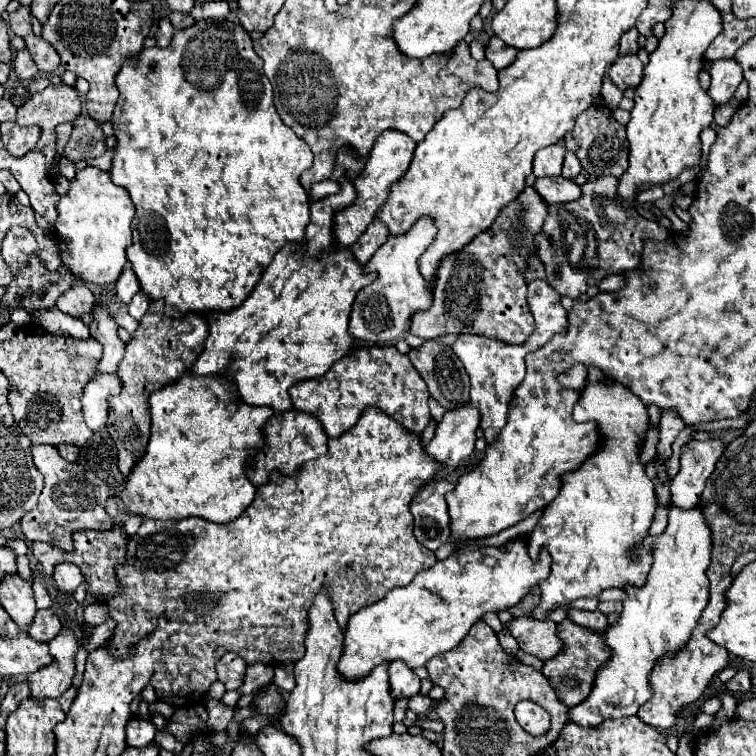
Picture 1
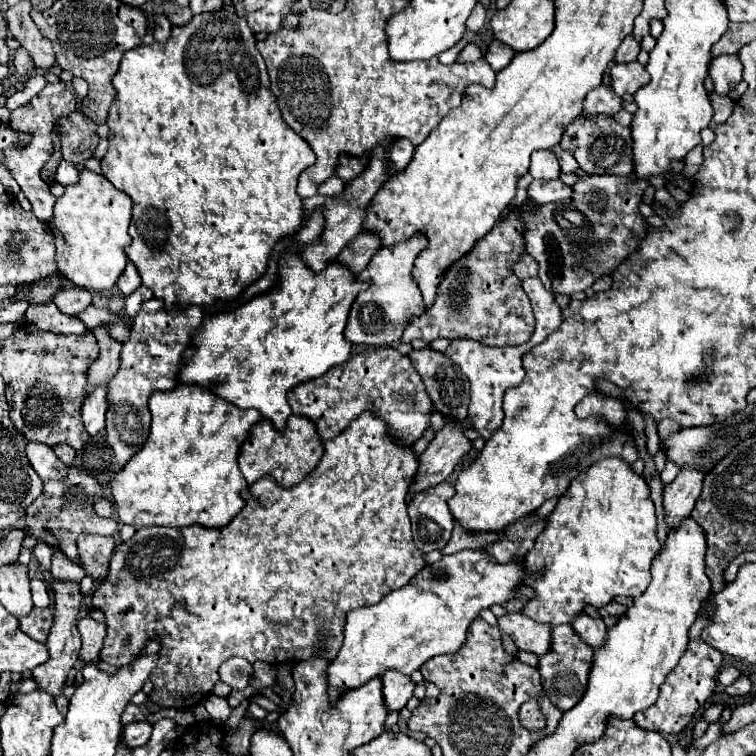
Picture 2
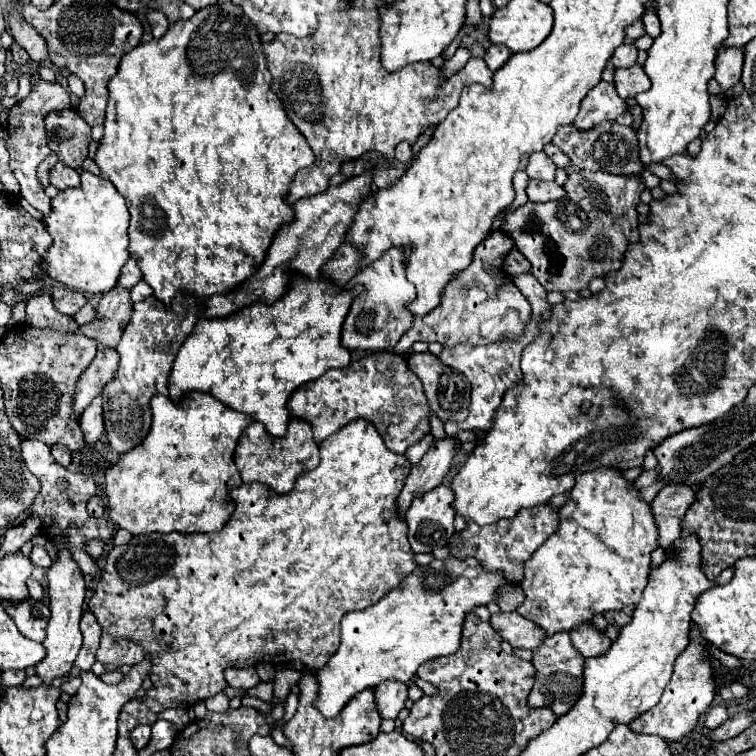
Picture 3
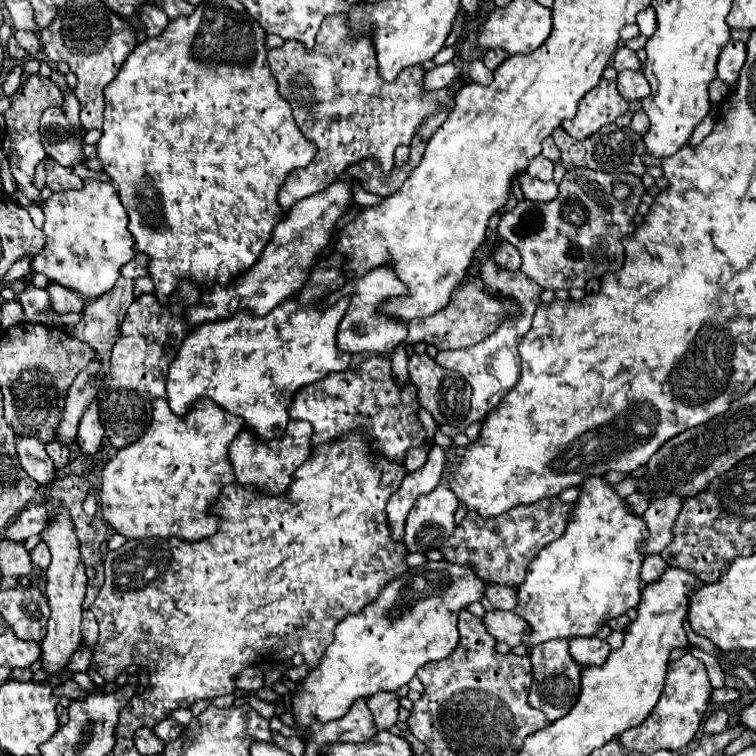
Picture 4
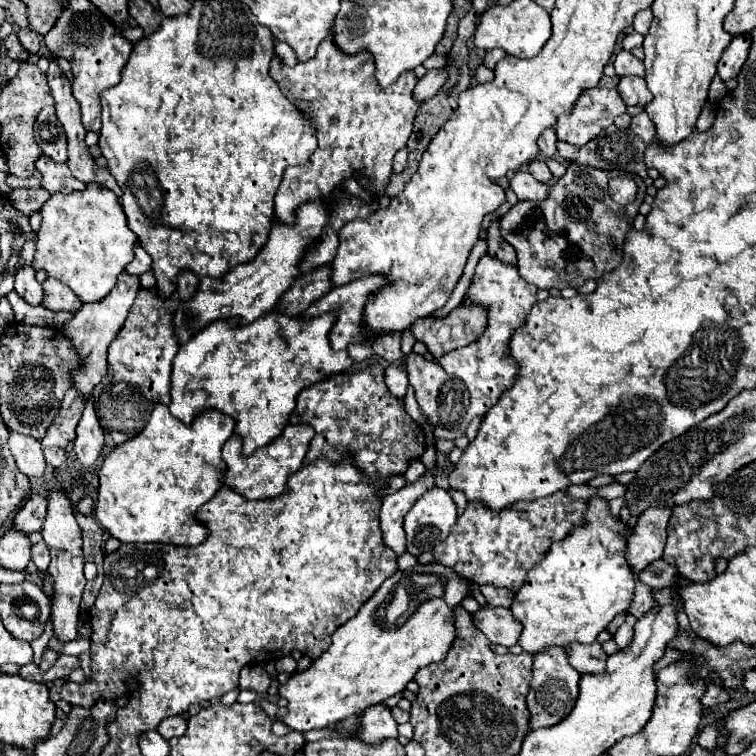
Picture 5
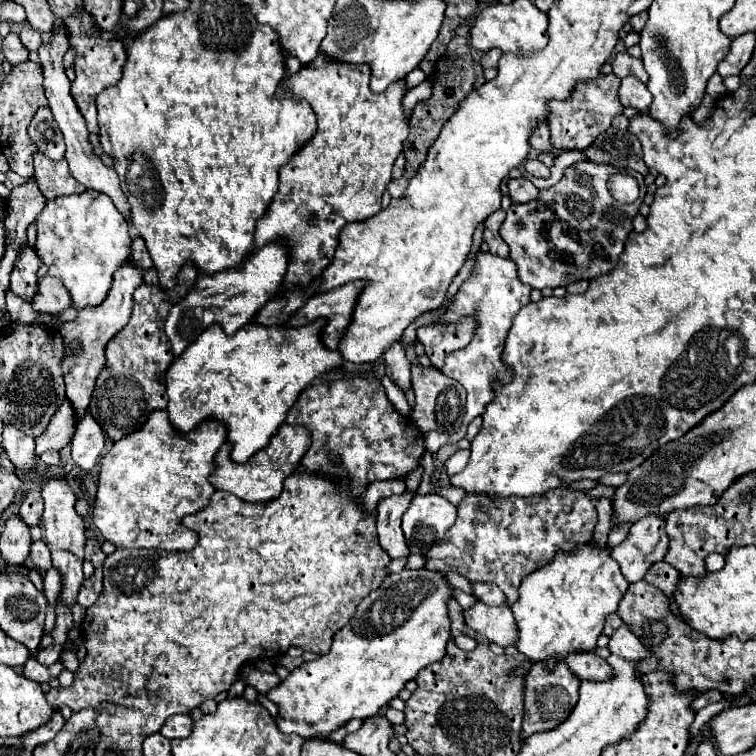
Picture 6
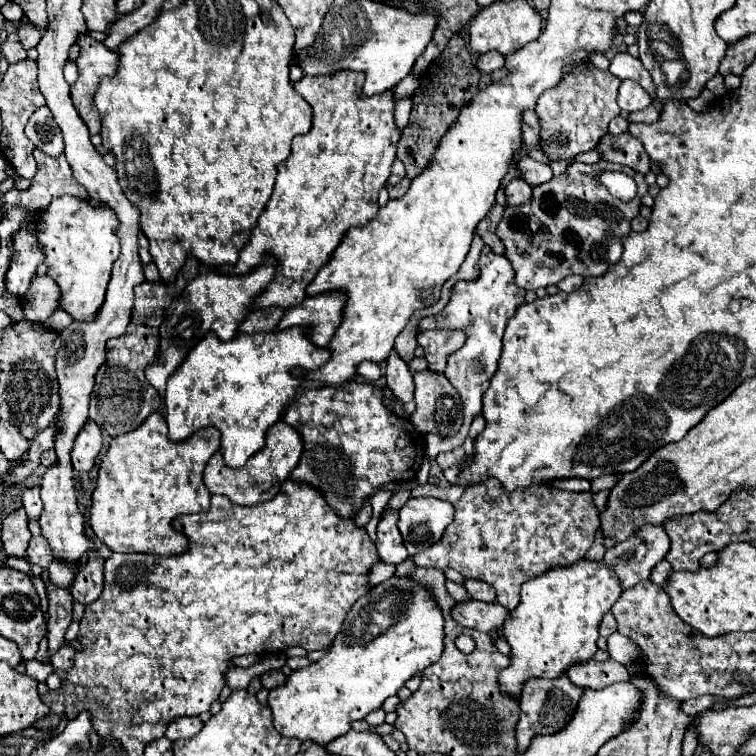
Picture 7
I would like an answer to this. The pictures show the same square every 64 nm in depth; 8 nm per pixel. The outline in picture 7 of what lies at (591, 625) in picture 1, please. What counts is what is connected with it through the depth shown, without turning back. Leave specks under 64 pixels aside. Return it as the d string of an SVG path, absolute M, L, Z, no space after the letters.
M588 660L588 664L574 664L568 670L568 678L572 680L572 684L576 684L582 690L586 688L600 690L616 682L630 682L630 674L626 666L614 660L606 660L606 662Z

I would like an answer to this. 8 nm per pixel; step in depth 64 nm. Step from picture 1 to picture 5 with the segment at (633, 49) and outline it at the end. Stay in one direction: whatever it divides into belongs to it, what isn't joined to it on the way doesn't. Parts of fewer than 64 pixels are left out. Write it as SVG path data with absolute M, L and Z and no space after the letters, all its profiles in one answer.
M620 50L620 52L616 54L614 70L616 70L618 76L634 74L634 76L642 76L642 78L644 78L644 64L642 64L642 60L634 58L632 52L628 52L628 50Z

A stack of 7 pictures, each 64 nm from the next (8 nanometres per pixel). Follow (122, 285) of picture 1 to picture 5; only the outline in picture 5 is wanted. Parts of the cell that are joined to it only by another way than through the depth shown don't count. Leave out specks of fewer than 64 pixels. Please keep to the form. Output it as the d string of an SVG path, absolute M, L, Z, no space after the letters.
M136 244L136 248L134 248L134 260L126 266L126 272L140 276L140 274L144 274L144 272L150 270L150 264L152 264L152 258L148 256L148 252L144 252L144 248L140 248L140 244Z

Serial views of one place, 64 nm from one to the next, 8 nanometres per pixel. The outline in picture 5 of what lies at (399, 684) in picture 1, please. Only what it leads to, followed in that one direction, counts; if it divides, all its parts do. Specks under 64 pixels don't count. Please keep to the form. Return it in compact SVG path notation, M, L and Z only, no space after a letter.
M384 704L368 708L362 716L362 726L354 738L362 744L380 744L388 738L398 738L396 722L390 714L390 708L386 708Z

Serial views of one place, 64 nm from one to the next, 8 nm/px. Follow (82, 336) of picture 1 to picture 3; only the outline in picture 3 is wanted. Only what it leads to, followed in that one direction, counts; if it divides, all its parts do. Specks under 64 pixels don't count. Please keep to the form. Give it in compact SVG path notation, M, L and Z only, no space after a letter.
M40 292L26 300L26 322L36 328L52 328L62 332L78 332L78 324L70 318L60 314L48 292Z

